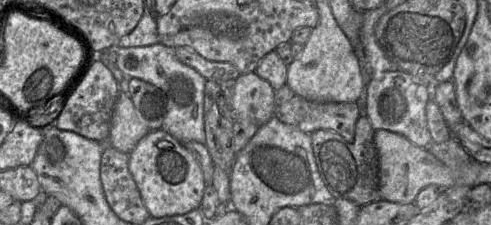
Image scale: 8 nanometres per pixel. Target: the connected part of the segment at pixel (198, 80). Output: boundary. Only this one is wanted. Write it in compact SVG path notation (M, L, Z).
M161 43L149 46L118 47L115 63L123 74L161 89L167 98L167 113L162 128L180 142L206 142L204 130L204 89L206 79L194 68L177 59L174 48Z

